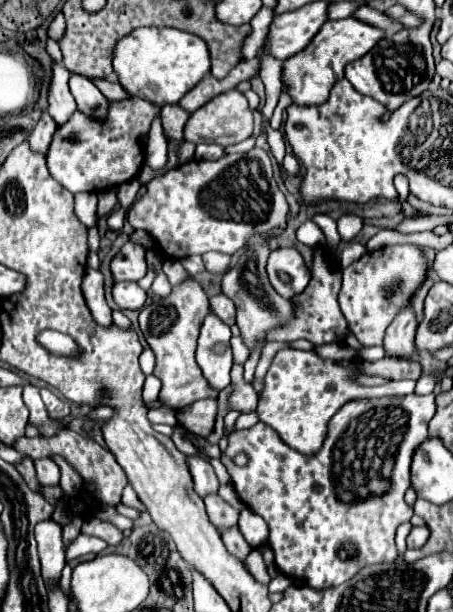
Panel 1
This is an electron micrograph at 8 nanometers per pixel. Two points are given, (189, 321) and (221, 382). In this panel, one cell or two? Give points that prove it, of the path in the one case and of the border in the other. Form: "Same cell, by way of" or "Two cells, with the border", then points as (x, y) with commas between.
Two cells, with the border (210, 311), (206, 318), (204, 318), (200, 328), (195, 359), (207, 383), (219, 393)

